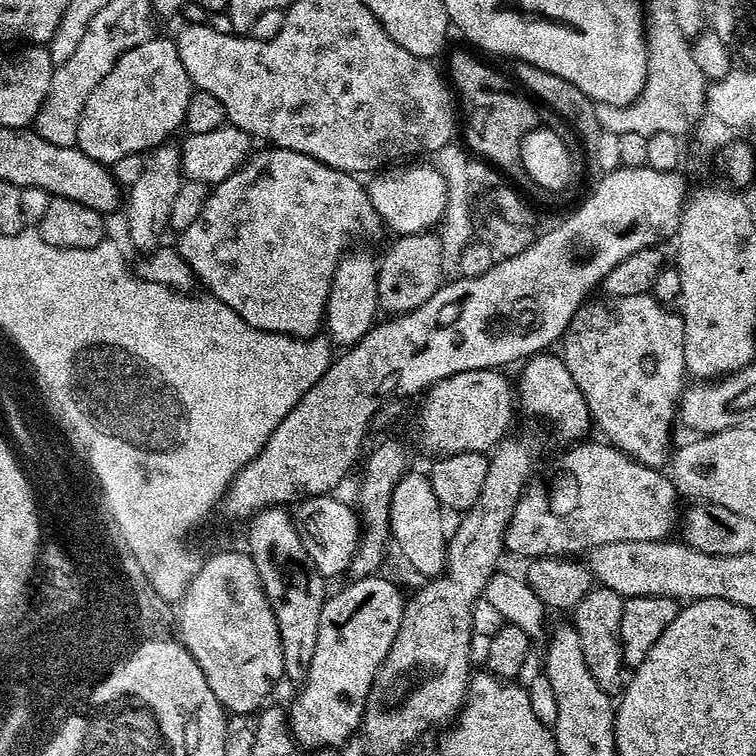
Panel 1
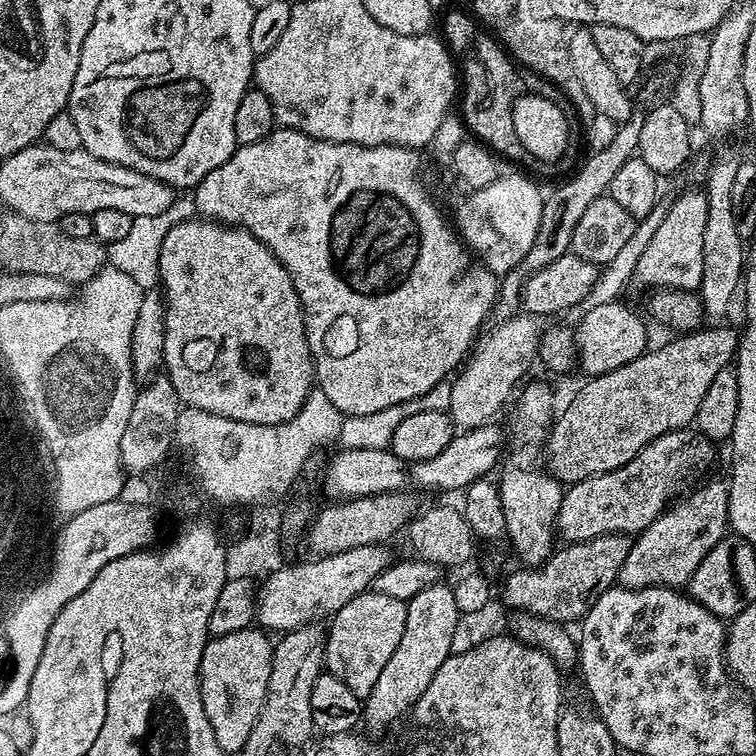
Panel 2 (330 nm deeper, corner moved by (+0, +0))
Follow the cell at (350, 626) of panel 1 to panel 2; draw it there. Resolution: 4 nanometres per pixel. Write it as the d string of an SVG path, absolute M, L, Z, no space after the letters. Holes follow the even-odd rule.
M373 590L350 598L350 602L331 617L326 628L324 668L327 675L346 682L347 688L354 690L356 696L368 696L370 690L374 690L374 682L378 682L382 675L390 654L394 654L402 630L406 630L407 609L405 601Z

